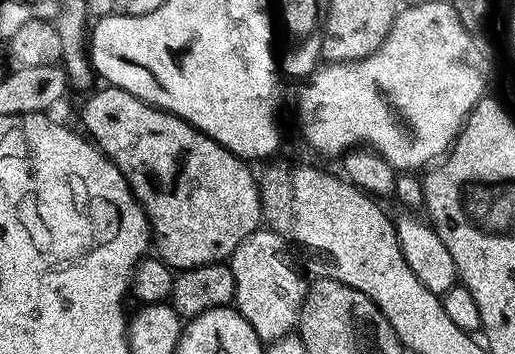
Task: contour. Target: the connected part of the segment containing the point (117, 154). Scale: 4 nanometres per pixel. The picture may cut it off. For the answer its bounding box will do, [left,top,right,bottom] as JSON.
[80,86,262,272]

